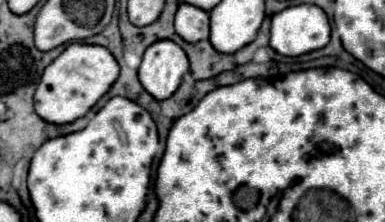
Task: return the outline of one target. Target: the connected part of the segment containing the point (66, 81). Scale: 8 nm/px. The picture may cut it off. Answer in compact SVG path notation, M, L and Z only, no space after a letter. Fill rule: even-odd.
M72 42L52 64L46 66L34 94L34 108L40 118L52 124L68 124L84 116L118 78L118 62L114 56L96 44Z

